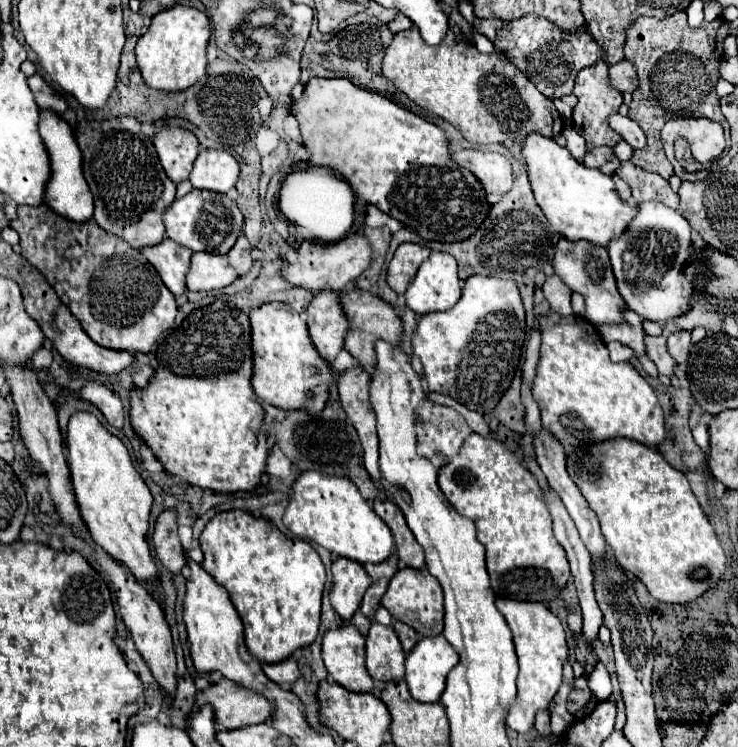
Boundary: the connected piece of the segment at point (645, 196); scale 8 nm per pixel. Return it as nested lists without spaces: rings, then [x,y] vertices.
[[[623,161],[617,169],[617,175],[625,179],[631,187],[633,199],[639,201],[661,201],[673,209],[679,209],[679,197],[671,191],[669,183],[651,171],[635,167],[631,161]]]

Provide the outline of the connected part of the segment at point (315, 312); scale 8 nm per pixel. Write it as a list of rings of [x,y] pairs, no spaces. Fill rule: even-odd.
[[[321,291],[313,297],[307,307],[307,327],[313,347],[333,369],[333,362],[343,349],[343,337],[347,333],[347,317],[343,315],[335,293]]]

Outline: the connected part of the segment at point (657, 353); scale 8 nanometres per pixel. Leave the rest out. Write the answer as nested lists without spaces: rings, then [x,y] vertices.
[[[645,335],[645,347],[647,347],[647,357],[657,365],[661,375],[671,375],[673,367],[677,365],[671,355],[667,353],[667,345],[665,345],[665,337],[649,337]]]

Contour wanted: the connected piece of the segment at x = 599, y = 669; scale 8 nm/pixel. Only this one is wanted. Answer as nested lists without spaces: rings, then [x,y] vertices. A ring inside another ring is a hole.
[[[597,663],[589,675],[589,689],[593,695],[597,695],[597,699],[607,699],[611,695],[611,679],[603,663]]]

